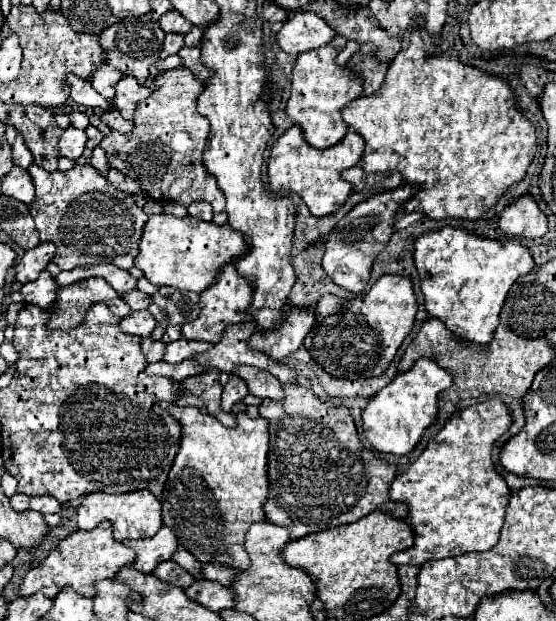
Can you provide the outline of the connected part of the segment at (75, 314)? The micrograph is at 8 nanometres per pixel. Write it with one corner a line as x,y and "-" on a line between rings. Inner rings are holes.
83,279
59,289
57,307
49,311
49,329
73,329
81,325
85,321
85,311
95,303
109,305
117,317
131,315
125,299
113,291
105,279

